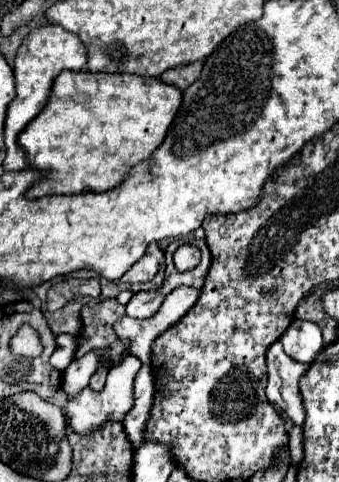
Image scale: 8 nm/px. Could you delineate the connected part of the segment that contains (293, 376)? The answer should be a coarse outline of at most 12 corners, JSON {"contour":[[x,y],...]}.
{"contour":[[280,341],[268,347],[268,401],[302,425],[298,381],[310,365],[296,363]]}

